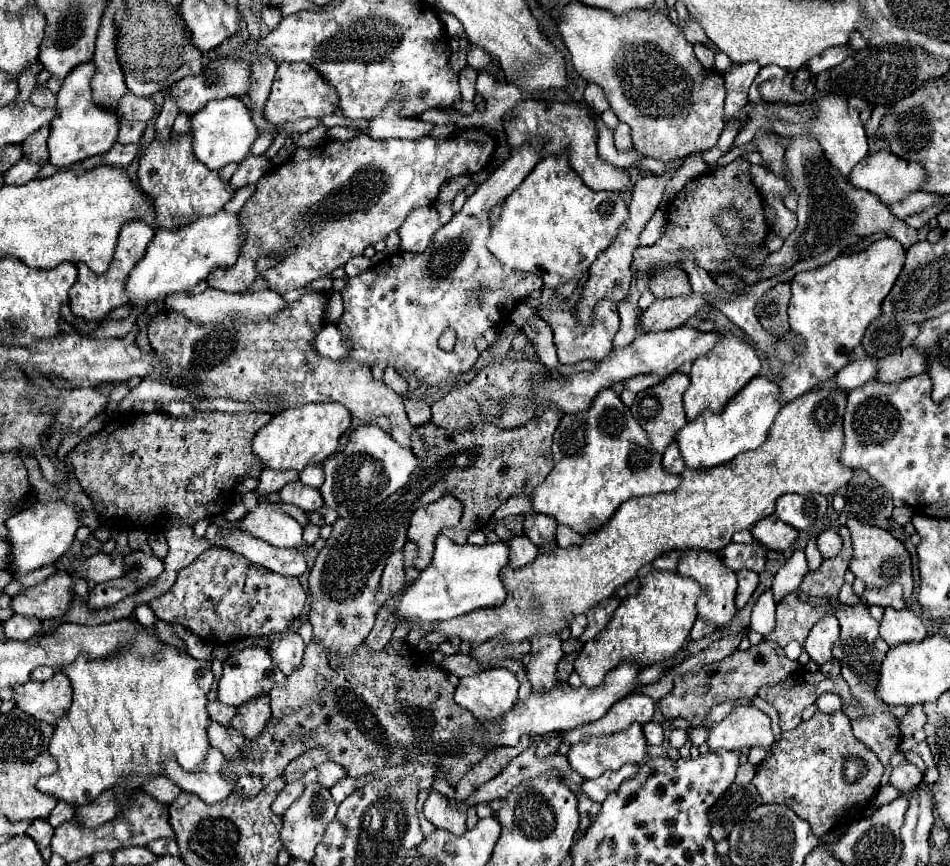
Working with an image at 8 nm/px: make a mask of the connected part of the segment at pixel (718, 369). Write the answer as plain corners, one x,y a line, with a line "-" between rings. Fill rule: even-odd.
730,332
722,334
720,342
712,348
712,352
696,358
694,364
692,364
690,386
684,394
686,418
694,420
704,410
720,412
724,408
724,404
728,404
728,400
734,398
758,372
760,372
760,360
758,360
758,354
756,354
754,346
736,338

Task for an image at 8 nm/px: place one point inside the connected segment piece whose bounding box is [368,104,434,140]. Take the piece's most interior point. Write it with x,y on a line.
390,124

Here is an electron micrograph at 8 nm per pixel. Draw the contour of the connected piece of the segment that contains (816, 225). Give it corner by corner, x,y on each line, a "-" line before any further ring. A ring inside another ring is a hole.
794,136
784,154
784,168
786,178
798,192
798,226
784,240
784,246
766,258
762,268
792,266
800,260
814,258
826,252
828,248
850,236
866,238
870,234
884,232
886,236
892,236
902,242
904,248
910,248
914,242
918,242
918,230
906,226
902,220
892,216
888,206
884,202
878,202
876,194
852,186
836,168
828,164
820,144
814,138

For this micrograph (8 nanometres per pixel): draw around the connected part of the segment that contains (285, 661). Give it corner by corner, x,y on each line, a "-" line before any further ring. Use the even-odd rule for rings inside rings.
290,630
290,632
284,632
278,638
274,638
268,652
270,652
272,660
276,662
276,666
288,676
302,664
304,642
298,632

